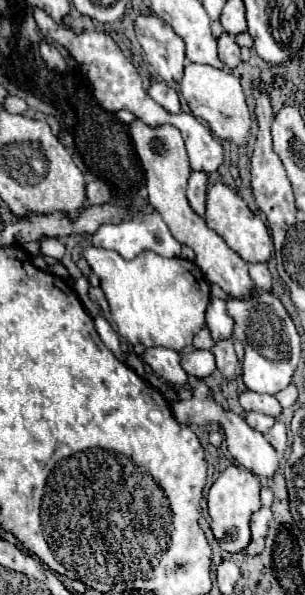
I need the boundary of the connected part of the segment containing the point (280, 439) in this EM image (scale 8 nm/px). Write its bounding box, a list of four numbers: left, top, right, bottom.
[266,420,286,454]

